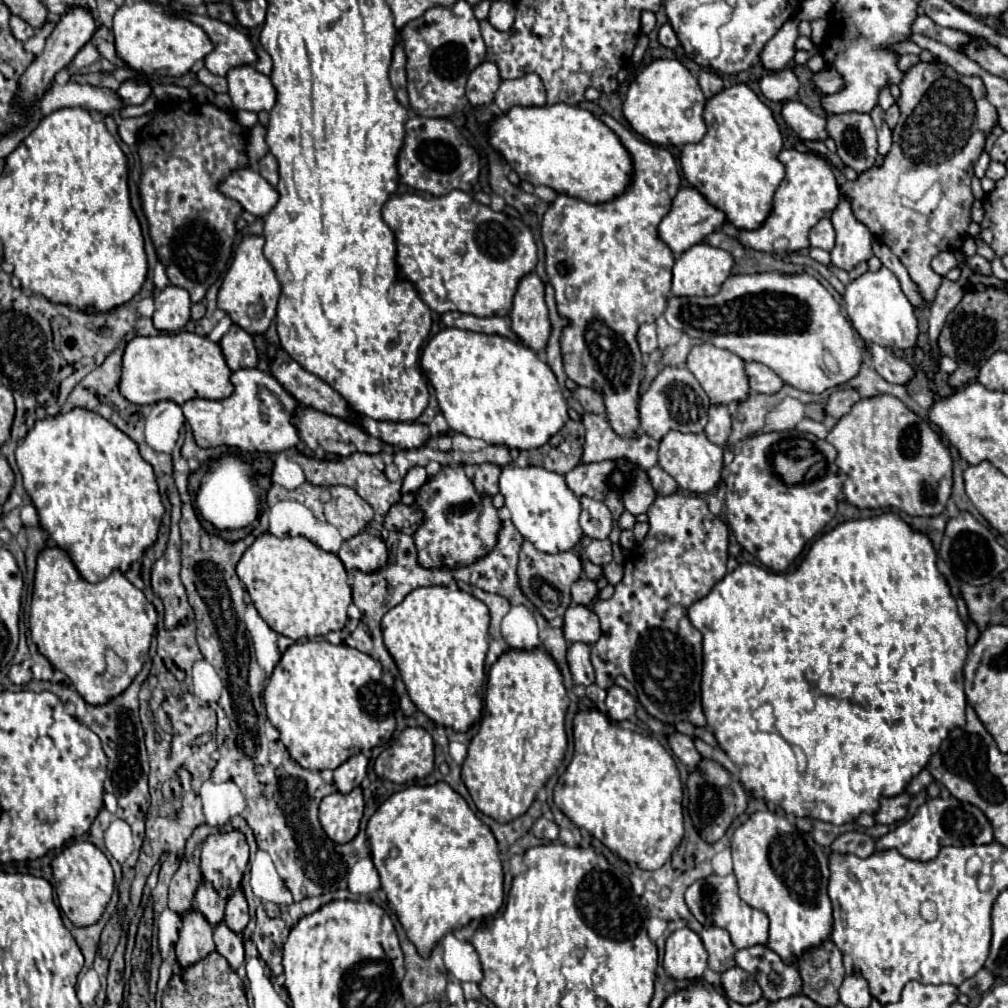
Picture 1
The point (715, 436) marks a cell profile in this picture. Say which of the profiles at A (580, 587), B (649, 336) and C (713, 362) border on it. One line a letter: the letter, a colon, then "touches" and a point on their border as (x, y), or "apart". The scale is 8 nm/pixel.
A: apart
B: apart
C: touches (719, 403)

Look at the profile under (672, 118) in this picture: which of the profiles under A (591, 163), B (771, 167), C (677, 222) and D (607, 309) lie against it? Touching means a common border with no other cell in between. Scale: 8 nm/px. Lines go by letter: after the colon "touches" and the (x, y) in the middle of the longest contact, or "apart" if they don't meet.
A: apart
B: touches (705, 126)
C: apart
D: touches (646, 140)

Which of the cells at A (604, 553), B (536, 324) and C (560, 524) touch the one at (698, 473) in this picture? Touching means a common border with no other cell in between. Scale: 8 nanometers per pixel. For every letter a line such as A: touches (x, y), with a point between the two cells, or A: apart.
A: apart
B: apart
C: apart

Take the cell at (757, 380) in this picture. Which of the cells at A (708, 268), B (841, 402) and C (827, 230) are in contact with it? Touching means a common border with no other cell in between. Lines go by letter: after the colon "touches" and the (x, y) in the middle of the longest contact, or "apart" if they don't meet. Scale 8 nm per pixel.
A: apart
B: apart
C: apart

